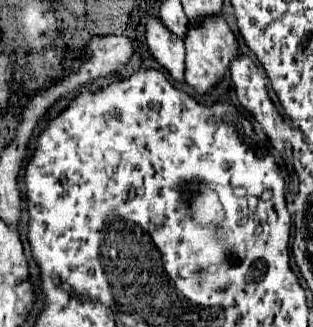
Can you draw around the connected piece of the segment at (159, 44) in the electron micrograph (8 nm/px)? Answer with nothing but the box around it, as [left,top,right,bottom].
[146,19,184,83]

